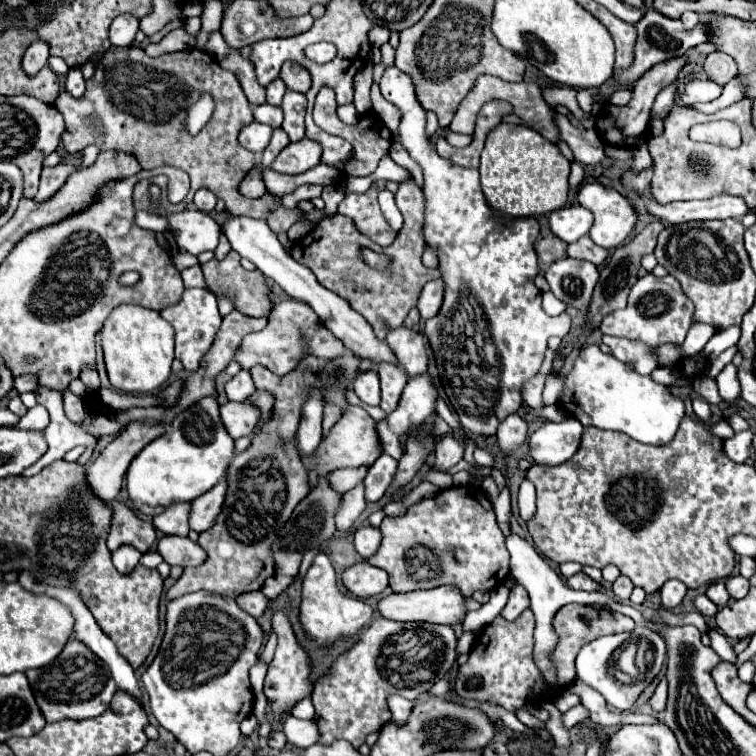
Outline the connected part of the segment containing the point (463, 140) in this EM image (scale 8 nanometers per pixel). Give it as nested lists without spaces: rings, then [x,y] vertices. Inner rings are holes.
[[[449,129],[443,131],[443,137],[445,137],[453,147],[465,147],[465,145],[469,145],[469,143],[473,141],[473,135],[457,135],[457,133],[449,131]]]

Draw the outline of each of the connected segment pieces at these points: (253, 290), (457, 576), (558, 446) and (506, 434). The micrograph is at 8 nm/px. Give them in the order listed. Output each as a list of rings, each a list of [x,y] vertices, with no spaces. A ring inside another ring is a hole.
[[[231,251],[223,261],[211,259],[211,261],[207,261],[205,265],[201,265],[201,267],[203,267],[203,273],[205,273],[207,289],[213,291],[215,295],[225,295],[225,297],[229,297],[239,313],[245,313],[245,315],[249,315],[249,317],[263,317],[263,315],[267,315],[267,313],[265,313],[265,311],[261,313],[261,309],[271,309],[271,307],[273,307],[271,297],[269,297],[269,295],[271,295],[271,289],[267,287],[265,275],[263,275],[259,269],[255,269],[255,271],[243,269],[241,263],[239,263],[239,259],[241,259],[241,257],[239,257],[235,251]]]
[[[475,485],[441,489],[437,497],[411,505],[403,517],[385,517],[379,525],[381,547],[367,559],[367,563],[381,567],[389,573],[389,587],[393,593],[409,593],[417,589],[433,589],[441,585],[457,585],[465,597],[475,591],[491,591],[499,587],[509,575],[509,551],[505,549],[505,537],[497,527],[493,505],[487,493]]]
[[[567,417],[559,423],[545,421],[531,435],[531,457],[541,465],[559,465],[573,457],[581,443],[583,425],[575,417]]]
[[[511,413],[497,427],[497,441],[503,453],[509,453],[515,447],[519,447],[525,441],[525,437],[527,437],[527,423],[517,413]]]

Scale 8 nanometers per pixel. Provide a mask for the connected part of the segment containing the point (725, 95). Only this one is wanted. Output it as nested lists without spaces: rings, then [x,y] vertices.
[[[735,75],[735,77],[733,77],[733,79],[723,87],[721,97],[717,97],[717,99],[711,101],[711,103],[693,105],[693,109],[703,111],[703,113],[715,113],[715,111],[719,111],[719,109],[723,109],[723,107],[729,107],[731,103],[743,99],[743,97],[745,97],[745,91],[747,91],[745,81],[743,81],[739,75]]]

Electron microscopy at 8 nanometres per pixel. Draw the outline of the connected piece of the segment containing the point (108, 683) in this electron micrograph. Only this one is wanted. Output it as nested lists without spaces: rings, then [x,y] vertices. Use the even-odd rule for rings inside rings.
[[[71,639],[53,663],[41,669],[29,669],[25,675],[29,679],[35,701],[47,723],[55,723],[63,719],[97,717],[109,707],[117,691],[115,681],[109,673],[109,667],[89,647],[79,643],[77,639]]]

